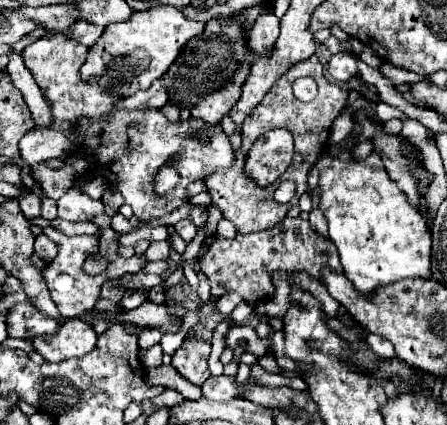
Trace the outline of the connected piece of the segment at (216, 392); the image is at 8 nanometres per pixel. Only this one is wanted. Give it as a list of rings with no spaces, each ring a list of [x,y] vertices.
[[[222,374],[216,378],[208,378],[202,385],[202,395],[210,400],[230,400],[236,394],[236,384],[234,378]]]

